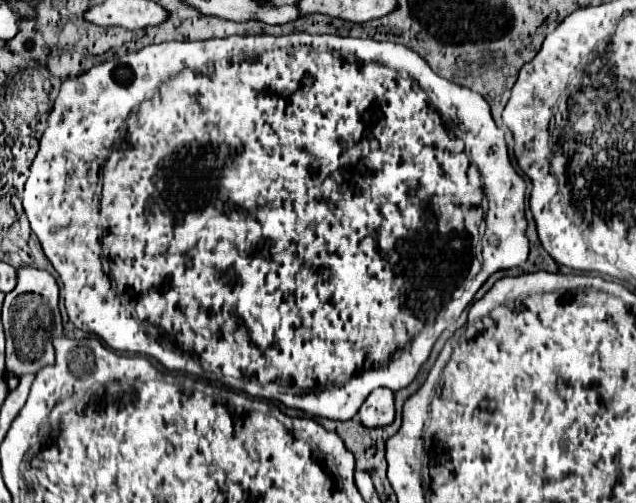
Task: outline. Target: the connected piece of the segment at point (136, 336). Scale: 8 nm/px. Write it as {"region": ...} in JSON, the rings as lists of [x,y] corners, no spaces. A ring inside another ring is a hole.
{"region":[[[293,32],[293,34],[287,34],[287,36],[261,34],[261,36],[211,38],[211,40],[203,40],[203,42],[189,42],[187,40],[187,42],[151,44],[151,46],[141,48],[133,54],[123,56],[123,58],[115,58],[115,60],[103,62],[99,66],[93,66],[85,74],[79,74],[71,80],[65,80],[61,84],[61,90],[59,90],[57,98],[55,98],[53,110],[47,118],[47,128],[45,128],[45,132],[43,132],[39,141],[37,156],[31,164],[31,176],[29,176],[29,180],[25,184],[25,192],[23,192],[23,208],[25,208],[25,214],[29,218],[31,230],[35,232],[35,236],[39,238],[39,242],[43,246],[45,256],[49,258],[49,262],[53,264],[53,268],[57,270],[57,274],[63,282],[65,308],[67,308],[69,320],[79,330],[85,330],[85,332],[91,332],[91,334],[99,336],[113,350],[121,350],[121,352],[127,350],[127,352],[147,354],[147,356],[159,360],[167,370],[181,370],[181,372],[189,372],[193,376],[201,376],[201,378],[207,378],[207,380],[217,378],[221,384],[241,388],[241,392],[245,392],[249,396],[279,400],[289,408],[297,408],[297,410],[303,410],[303,412],[313,414],[313,416],[321,416],[321,418],[329,418],[329,420],[341,420],[341,422],[351,420],[359,412],[359,406],[365,402],[367,394],[371,394],[375,388],[385,386],[385,388],[391,388],[393,392],[397,392],[397,390],[409,386],[413,382],[413,378],[417,376],[421,364],[429,358],[435,340],[447,328],[449,318],[451,318],[451,322],[455,318],[459,318],[461,310],[467,306],[467,302],[473,300],[475,292],[481,288],[481,284],[493,272],[521,266],[521,264],[525,264],[525,260],[529,256],[529,240],[525,236],[525,228],[527,228],[527,220],[525,220],[525,180],[515,172],[515,168],[509,162],[505,136],[495,126],[495,122],[491,118],[491,112],[489,112],[489,104],[485,102],[485,98],[481,94],[473,92],[473,90],[465,88],[465,86],[459,86],[455,82],[449,82],[449,80],[437,76],[417,52],[413,52],[413,50],[401,46],[401,44],[361,40],[361,38],[343,38],[343,36],[333,36],[333,34],[313,36],[313,34],[307,34],[307,32]],[[129,114],[131,114],[131,126],[127,126],[127,138],[123,138],[123,142],[119,142],[119,146],[115,146],[115,150],[111,150],[113,142],[119,136],[119,130],[127,122]],[[101,166],[103,166],[103,194],[101,194],[101,186],[99,186]],[[483,220],[485,220],[485,234],[481,238],[479,236],[479,226],[481,226]],[[103,238],[159,238],[159,250],[155,250],[155,242],[147,242],[147,246],[143,246],[143,254],[123,254],[123,250],[111,250],[111,254],[107,254],[107,246],[103,246]],[[407,238],[409,238],[409,272],[407,272]]]}

